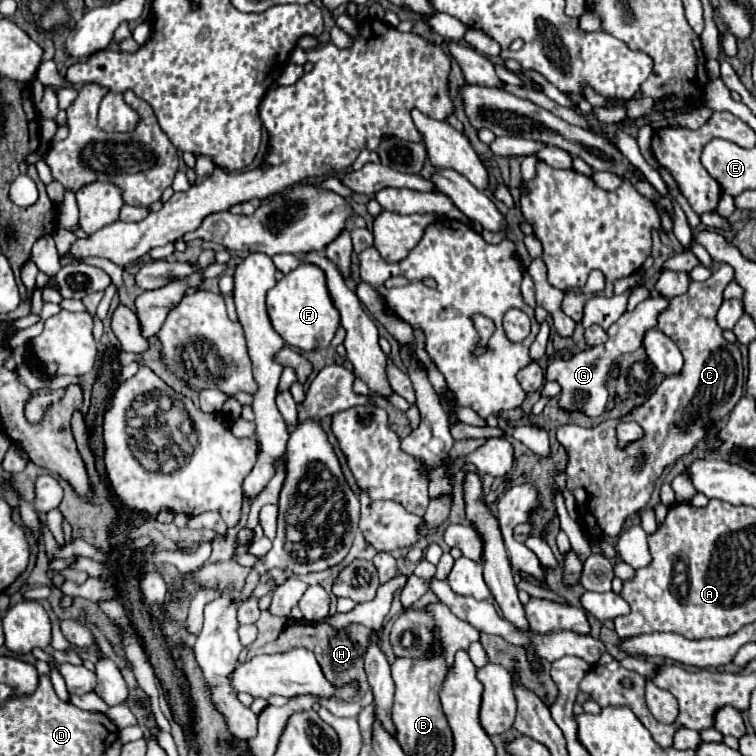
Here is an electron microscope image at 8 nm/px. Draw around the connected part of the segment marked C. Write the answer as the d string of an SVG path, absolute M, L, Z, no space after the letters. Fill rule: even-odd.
M721 264L709 280L691 282L689 290L671 298L669 306L659 314L659 330L679 346L685 364L679 374L665 376L647 402L593 428L561 426L557 430L557 440L567 450L567 490L575 496L583 532L591 540L619 536L623 522L645 508L663 470L683 454L689 454L701 440L709 438L713 428L723 424L743 396L741 352L723 338L723 330L715 322L723 290L731 280L733 268ZM629 420L643 428L643 436L621 448L617 424Z

